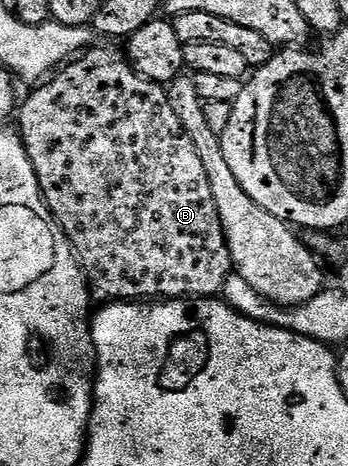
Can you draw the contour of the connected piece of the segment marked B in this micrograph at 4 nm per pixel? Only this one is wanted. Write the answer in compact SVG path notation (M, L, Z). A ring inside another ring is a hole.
M94 44L89 47L88 50L76 55L72 60L65 63L64 66L60 67L48 80L40 83L32 91L33 94L25 103L20 103L19 106L19 118L21 114L21 126L19 125L19 133L21 136L21 142L25 145L25 151L27 156L31 160L31 164L35 168L35 176L39 180L39 188L41 194L45 197L46 204L49 205L49 211L52 212L53 217L56 218L57 222L63 228L63 232L69 237L70 242L73 243L74 250L81 252L86 246L93 254L80 255L79 261L81 269L85 271L85 277L91 283L92 289L97 290L105 297L105 300L168 300L171 298L211 298L220 295L225 289L225 277L229 274L234 273L234 264L231 256L231 252L228 250L228 242L225 239L225 232L223 224L220 222L219 208L215 202L215 196L211 190L211 180L207 180L207 168L203 168L203 160L199 160L199 152L195 152L195 144L185 135L185 129L181 126L179 116L175 112L175 108L171 108L169 103L169 92L168 89L160 82L152 82L150 78L145 78L135 67L133 67L128 57L124 53L121 54L116 50L116 45L113 44ZM205 246L209 246L209 254L201 254L205 250Z

